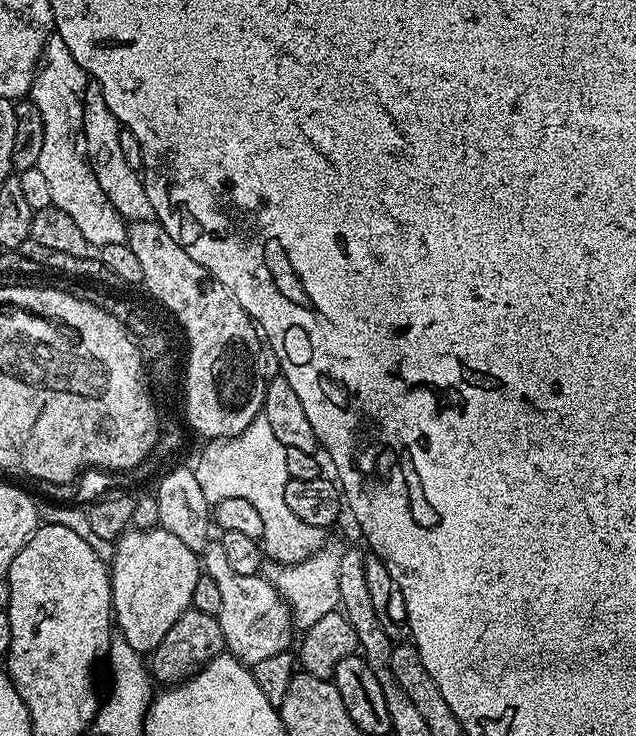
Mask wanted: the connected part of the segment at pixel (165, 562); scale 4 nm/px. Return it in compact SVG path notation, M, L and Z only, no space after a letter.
M165 528L145 532L129 530L115 541L116 553L110 561L112 615L119 639L130 642L141 654L151 654L166 638L170 626L192 607L194 585L202 575L202 560Z

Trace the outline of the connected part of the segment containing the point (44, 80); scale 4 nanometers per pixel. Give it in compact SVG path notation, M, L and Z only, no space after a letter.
M53 35L48 40L48 45L44 47L44 59L37 71L36 80L32 83L30 99L38 106L38 114L42 114L42 126L46 126L46 139L42 142L42 154L38 154L36 167L42 170L46 178L46 183L50 186L50 198L52 207L70 214L74 218L78 230L82 230L82 238L93 249L98 250L102 246L110 246L116 241L127 241L128 229L122 226L122 218L118 210L112 208L112 203L104 199L102 186L96 184L94 170L88 161L88 151L86 150L86 138L84 137L84 91L90 78L76 78L78 74L83 74L83 70L76 70L78 62L74 62L74 54L66 50L66 42L62 38Z

